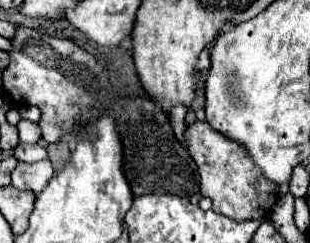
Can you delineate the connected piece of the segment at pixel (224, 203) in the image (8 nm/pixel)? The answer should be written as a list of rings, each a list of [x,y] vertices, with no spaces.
[[[196,120],[186,128],[186,144],[188,152],[198,164],[198,172],[202,178],[200,192],[214,202],[214,210],[234,220],[254,220],[262,218],[272,210],[278,198],[278,184],[266,180],[262,176],[260,166],[254,164],[252,156],[240,146],[236,140],[216,132],[208,122]]]

